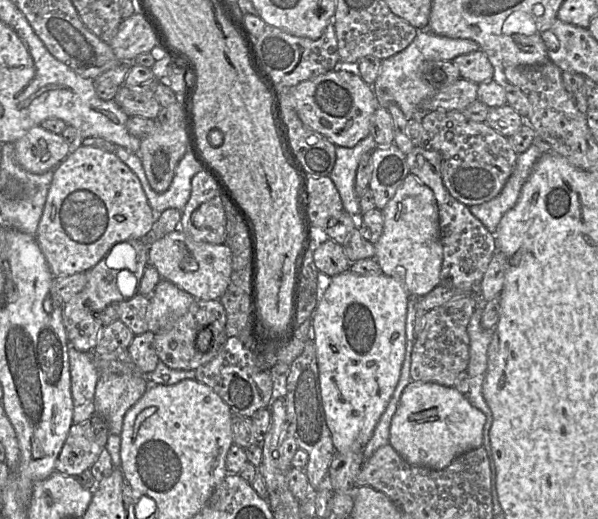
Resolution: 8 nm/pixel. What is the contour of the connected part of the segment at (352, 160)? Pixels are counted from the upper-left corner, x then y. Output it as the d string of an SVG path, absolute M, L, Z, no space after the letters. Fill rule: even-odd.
M371 135L352 148L336 146L336 162L329 177L339 192L344 211L352 216L361 215L360 198L355 191L356 173L361 157L377 147Z

